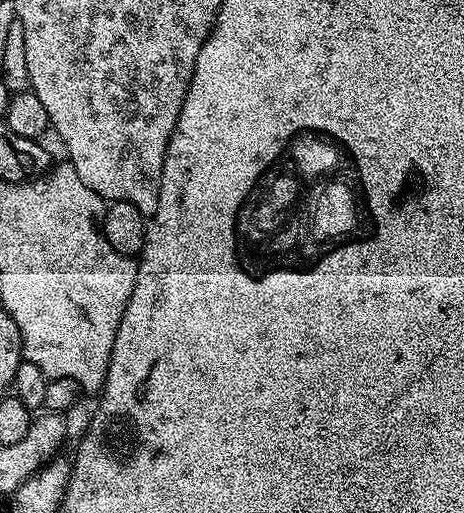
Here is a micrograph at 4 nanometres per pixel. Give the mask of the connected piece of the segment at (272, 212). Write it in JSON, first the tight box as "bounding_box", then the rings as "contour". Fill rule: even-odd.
{"bounding_box":[233,126,379,282],"contour":[[[299,126],[296,130],[291,130],[291,134],[287,134],[286,140],[277,149],[271,150],[271,162],[267,162],[267,166],[263,166],[263,171],[256,178],[251,178],[251,186],[247,186],[247,190],[243,190],[243,200],[238,207],[239,211],[233,220],[233,248],[241,272],[245,272],[245,277],[251,278],[251,282],[263,282],[263,278],[271,278],[271,274],[311,274],[311,270],[315,270],[315,266],[323,266],[323,262],[331,262],[331,254],[339,254],[339,250],[344,250],[347,254],[347,246],[364,246],[367,242],[375,242],[375,238],[379,238],[379,218],[375,218],[375,210],[371,210],[371,194],[367,194],[367,182],[363,182],[363,170],[359,170],[359,158],[355,158],[355,150],[351,150],[351,146],[347,146],[347,142],[343,142],[343,138],[339,138],[339,134],[335,134],[335,130],[323,130],[323,126]]]}

